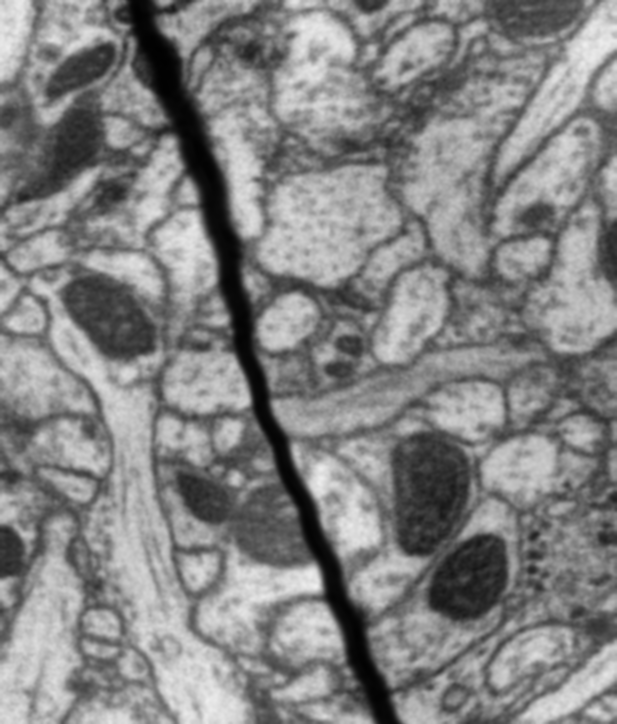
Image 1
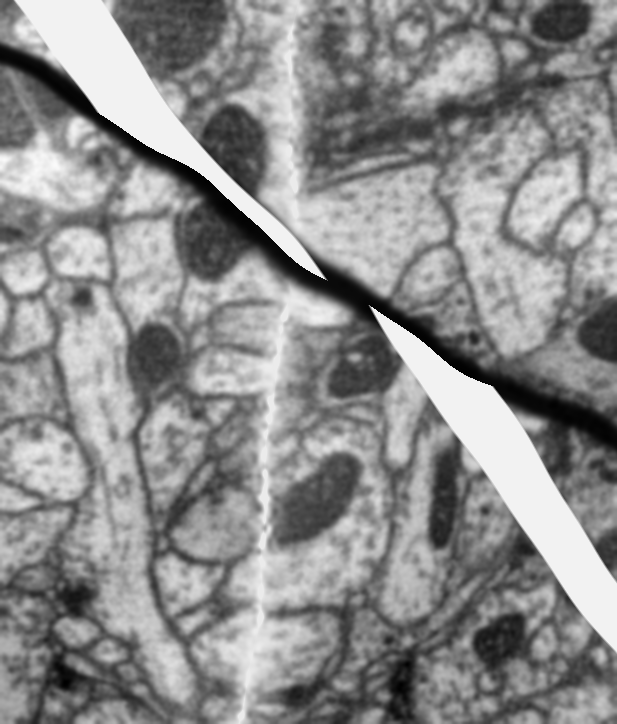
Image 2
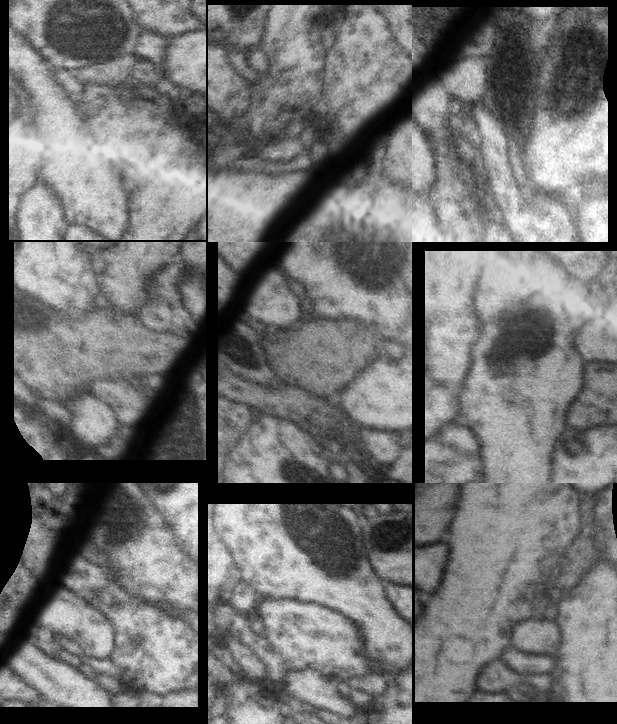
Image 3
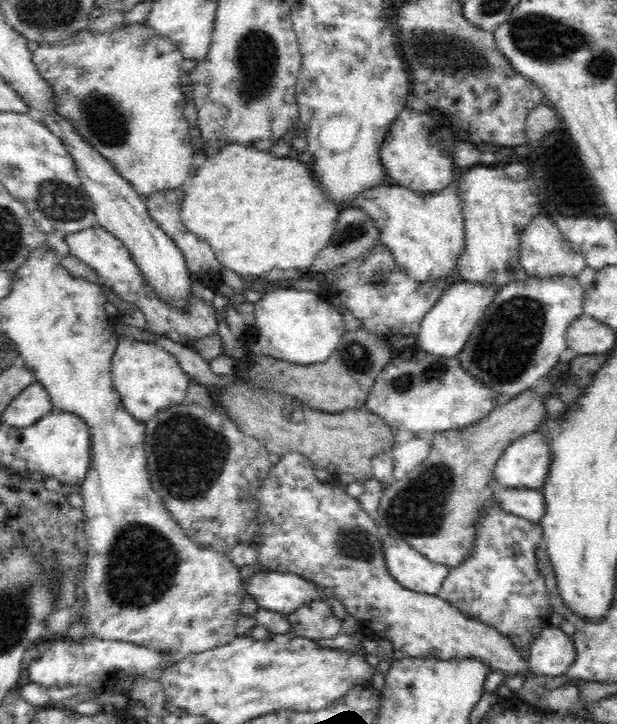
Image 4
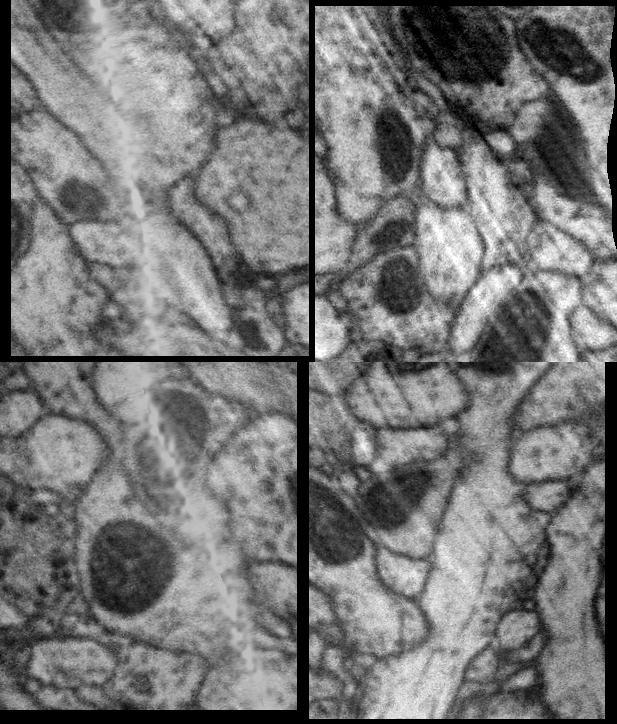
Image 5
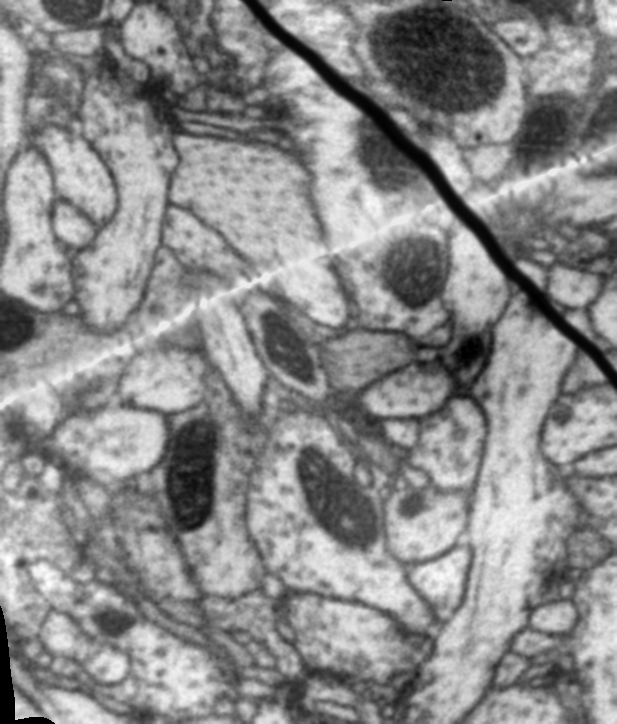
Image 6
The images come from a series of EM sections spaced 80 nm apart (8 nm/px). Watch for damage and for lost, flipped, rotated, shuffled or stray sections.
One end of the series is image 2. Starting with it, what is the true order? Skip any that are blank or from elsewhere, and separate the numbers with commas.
2, 6, 3, 1, 5, 4

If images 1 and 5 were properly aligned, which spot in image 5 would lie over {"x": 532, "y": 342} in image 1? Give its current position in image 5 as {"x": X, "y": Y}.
{"x": 89, "y": 323}

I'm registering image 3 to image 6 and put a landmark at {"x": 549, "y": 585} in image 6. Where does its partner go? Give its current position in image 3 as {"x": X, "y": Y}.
{"x": 534, "y": 600}

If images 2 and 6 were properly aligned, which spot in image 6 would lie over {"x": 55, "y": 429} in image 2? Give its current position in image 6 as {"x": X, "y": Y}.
{"x": 575, "y": 390}

